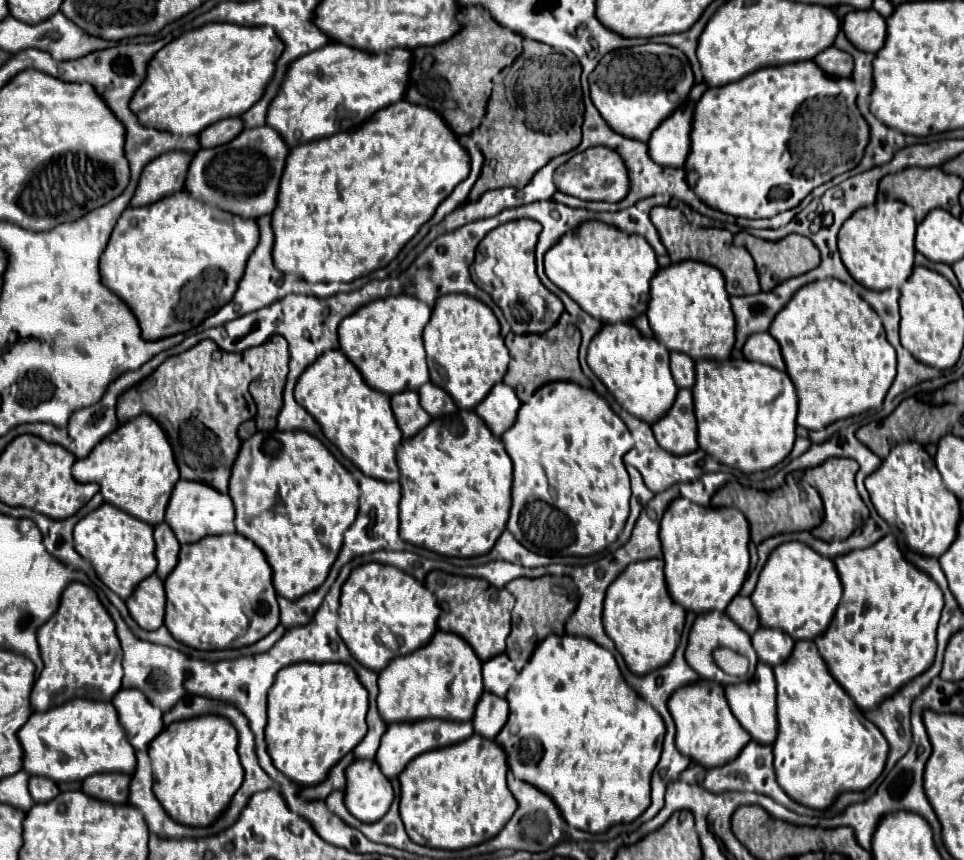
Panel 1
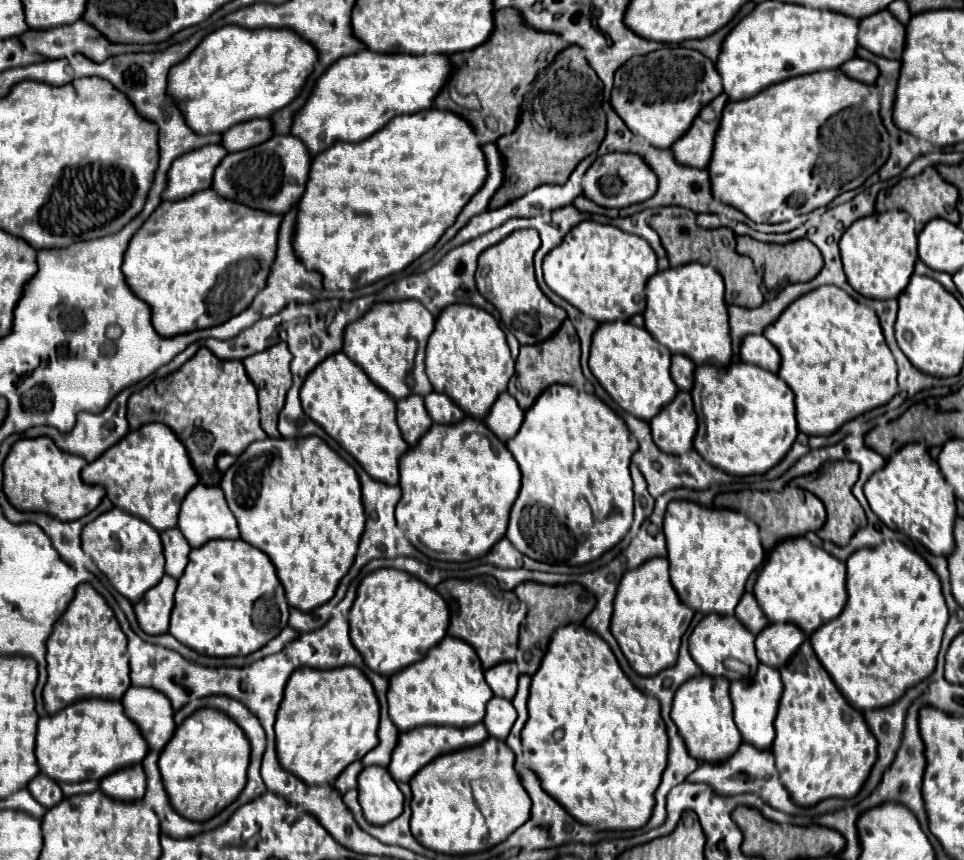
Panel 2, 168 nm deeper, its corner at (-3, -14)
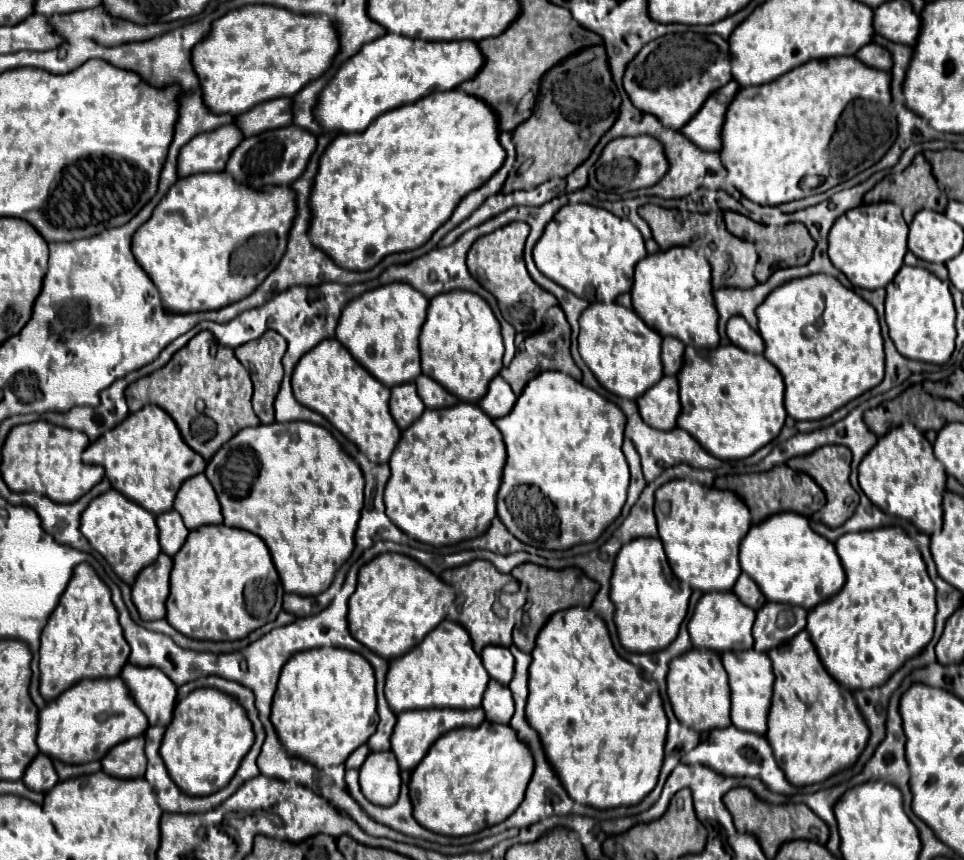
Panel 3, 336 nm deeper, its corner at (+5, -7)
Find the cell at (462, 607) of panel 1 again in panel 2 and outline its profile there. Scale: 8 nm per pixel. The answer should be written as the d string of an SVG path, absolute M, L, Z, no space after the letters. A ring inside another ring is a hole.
M492 575L446 579L436 587L436 591L450 607L448 635L468 641L476 649L484 669L490 669L502 661L514 661L518 649L518 629L526 615L526 605L514 595L514 591L500 589Z

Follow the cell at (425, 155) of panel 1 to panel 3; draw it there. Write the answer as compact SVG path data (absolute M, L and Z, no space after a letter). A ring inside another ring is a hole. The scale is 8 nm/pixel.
M448 90L448 92L436 92L432 96L422 98L420 102L414 104L406 104L400 108L394 108L392 112L386 112L384 116L376 118L364 132L360 134L352 134L352 136L336 136L330 146L324 150L324 154L320 156L320 164L318 164L318 172L314 176L314 184L310 190L310 226L306 230L306 236L310 240L312 246L320 248L322 252L326 252L338 266L348 268L352 272L366 272L372 270L384 256L388 254L398 254L398 252L408 252L408 250L416 250L420 246L424 246L430 236L452 216L454 208L458 206L458 202L472 190L480 188L504 162L506 152L504 148L498 144L498 130L496 130L496 116L494 112L488 112L488 106L482 100L476 100L474 96L468 96L460 90Z

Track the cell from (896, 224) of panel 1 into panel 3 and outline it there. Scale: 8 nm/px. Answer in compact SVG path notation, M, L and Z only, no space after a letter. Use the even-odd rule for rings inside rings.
M892 202L862 204L836 220L828 236L828 254L832 264L850 280L852 286L866 290L886 288L904 264L904 254L908 252L906 236L908 224L902 218L900 206Z

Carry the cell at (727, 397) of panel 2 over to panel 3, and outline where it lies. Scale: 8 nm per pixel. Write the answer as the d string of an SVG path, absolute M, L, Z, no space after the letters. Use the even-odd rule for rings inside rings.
M718 346L716 350L702 354L698 348L686 348L684 364L678 372L682 412L678 416L678 428L686 430L698 444L720 460L742 460L756 450L772 442L786 420L784 408L784 382L782 374L760 354L748 354L736 346Z

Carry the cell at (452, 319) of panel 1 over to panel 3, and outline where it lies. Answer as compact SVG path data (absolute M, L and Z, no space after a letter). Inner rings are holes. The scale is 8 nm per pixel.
M452 290L430 300L428 318L420 334L422 372L432 376L450 394L468 404L478 404L488 384L502 370L504 344L500 322L492 314L486 300L468 290Z

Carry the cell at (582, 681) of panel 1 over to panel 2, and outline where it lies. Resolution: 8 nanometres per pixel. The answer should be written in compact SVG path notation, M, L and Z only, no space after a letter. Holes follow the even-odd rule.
M572 623L568 627L560 627L560 631L554 631L548 651L542 659L540 669L532 675L532 685L530 685L530 699L528 699L528 721L522 729L522 749L524 749L524 759L530 765L530 769L540 777L542 789L548 791L572 817L580 819L580 823L586 823L592 829L612 829L612 831L626 831L626 829L640 829L642 825L648 823L652 809L654 809L654 793L660 785L662 773L668 763L668 735L666 735L666 723L660 715L660 703L654 695L648 695L640 689L634 687L634 683L624 675L620 669L610 645L590 627L584 623Z

